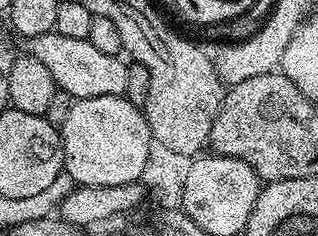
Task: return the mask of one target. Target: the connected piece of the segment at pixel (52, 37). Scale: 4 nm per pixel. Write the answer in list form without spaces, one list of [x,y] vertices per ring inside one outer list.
[[[54,32],[22,39],[22,53],[28,58],[40,61],[45,64],[45,69],[49,71],[49,76],[53,76],[58,89],[69,92],[69,96],[76,100],[80,98],[92,98],[93,96],[123,96],[126,92],[126,70],[128,63],[122,62],[122,57],[101,52],[98,48],[93,48],[93,44],[88,38],[85,40],[72,40],[70,36],[61,36]]]

